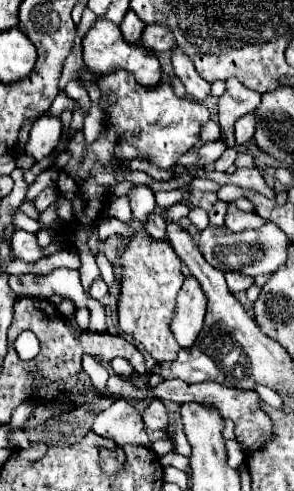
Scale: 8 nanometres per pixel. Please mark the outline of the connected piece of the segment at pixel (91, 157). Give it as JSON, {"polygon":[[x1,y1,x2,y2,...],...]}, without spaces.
{"polygon":[[111,72,107,76,101,76,99,88,105,96,115,94,117,100,107,106,105,128,95,142,83,144,85,138,81,130,77,130,77,134,69,140,67,150,77,154,83,154,85,150,85,156,69,158,69,162,59,172,57,190,67,190,65,196,69,196,73,204,73,222,63,222,57,234,59,238,63,238,65,248,75,248,75,232,85,230,91,254,107,254,107,260,113,264,113,268,119,268,119,252,123,250,123,238,119,234,113,234,107,240,99,240,97,236,97,222,103,216,105,202,109,200,107,186,117,184,115,174,129,174,129,162,135,158,149,160,163,170,173,168,179,158,201,140,199,128,201,122,209,120,209,110,205,104,175,96,171,84,167,82,159,84,157,88,143,88,129,72]]}

